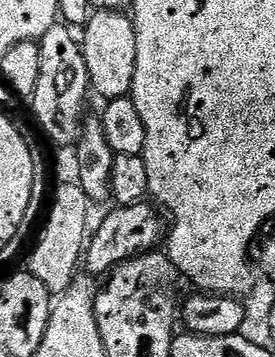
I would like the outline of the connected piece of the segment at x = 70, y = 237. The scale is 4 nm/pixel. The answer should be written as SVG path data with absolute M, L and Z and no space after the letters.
M57 183L55 189L56 193L52 196L52 209L49 210L48 221L44 224L44 233L41 234L40 241L36 244L36 249L29 254L26 268L34 278L38 278L38 282L42 282L42 286L48 288L49 292L63 294L68 289L73 277L77 275L78 269L82 264L82 253L86 248L86 237L90 232L90 224L88 228L90 201L87 194L81 190L79 184L64 185Z

